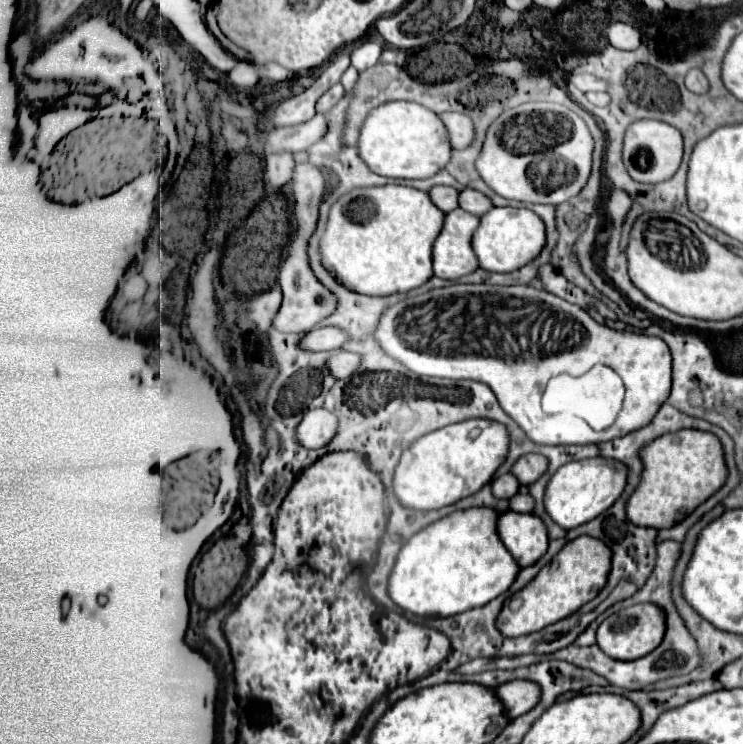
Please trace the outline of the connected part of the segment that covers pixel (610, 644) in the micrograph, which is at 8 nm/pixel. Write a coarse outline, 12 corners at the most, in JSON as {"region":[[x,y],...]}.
{"region":[[635,604],[603,620],[597,644],[617,660],[653,652],[665,610]]}

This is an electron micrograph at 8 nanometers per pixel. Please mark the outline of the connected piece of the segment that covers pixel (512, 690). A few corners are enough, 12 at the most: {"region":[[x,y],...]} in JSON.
{"region":[[513,680],[497,688],[505,714],[517,718],[541,700],[533,680]]}

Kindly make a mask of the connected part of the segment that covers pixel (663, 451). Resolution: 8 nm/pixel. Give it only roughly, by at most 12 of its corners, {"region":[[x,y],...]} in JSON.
{"region":[[665,434],[641,452],[627,502],[637,526],[671,528],[727,480],[719,438]]}

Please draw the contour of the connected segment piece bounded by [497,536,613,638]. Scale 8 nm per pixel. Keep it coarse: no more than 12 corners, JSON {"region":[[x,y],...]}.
{"region":[[567,542],[505,602],[515,638],[571,616],[607,584],[611,548]]}

